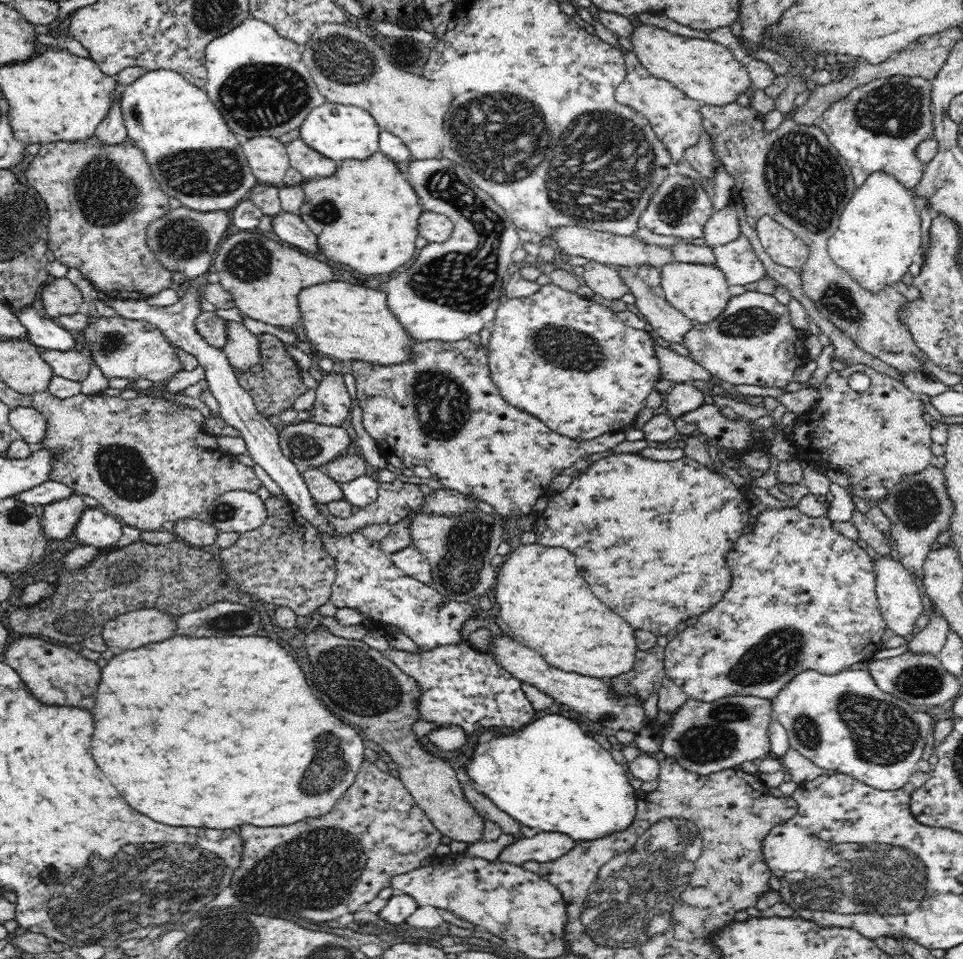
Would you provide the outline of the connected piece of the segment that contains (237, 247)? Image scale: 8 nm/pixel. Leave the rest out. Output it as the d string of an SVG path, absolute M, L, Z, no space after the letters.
M240 230L225 238L213 256L211 270L218 274L220 284L232 293L235 306L248 319L298 335L301 335L303 319L298 306L300 292L304 288L336 280L330 264L320 262L311 253L270 240L255 230Z

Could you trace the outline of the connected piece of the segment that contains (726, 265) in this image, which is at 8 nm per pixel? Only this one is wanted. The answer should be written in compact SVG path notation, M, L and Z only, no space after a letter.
M747 235L721 245L711 247L715 263L724 272L728 285L744 286L766 280L769 274L764 267L762 258L758 258L756 249Z

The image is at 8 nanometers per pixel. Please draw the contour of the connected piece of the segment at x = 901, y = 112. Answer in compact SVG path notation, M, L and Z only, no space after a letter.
M920 77L882 78L854 88L842 101L830 104L817 126L836 148L850 168L859 187L874 172L892 174L908 188L921 182L926 164L915 157L915 148L924 139L933 138L930 114L931 83Z

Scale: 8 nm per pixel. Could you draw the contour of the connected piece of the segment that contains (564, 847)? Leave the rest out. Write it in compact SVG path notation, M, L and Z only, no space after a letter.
M541 832L532 838L523 837L511 842L495 858L497 862L509 862L523 867L526 862L548 862L564 856L577 842L564 834Z

